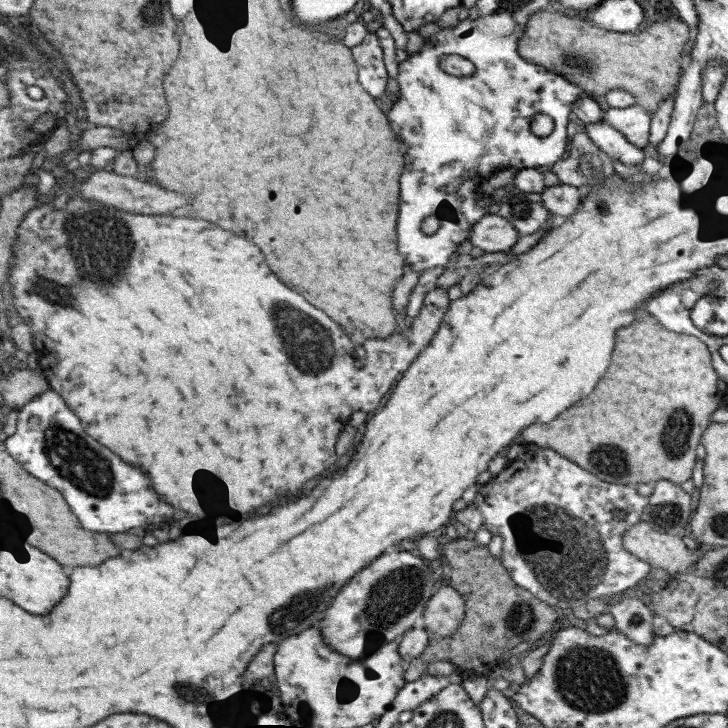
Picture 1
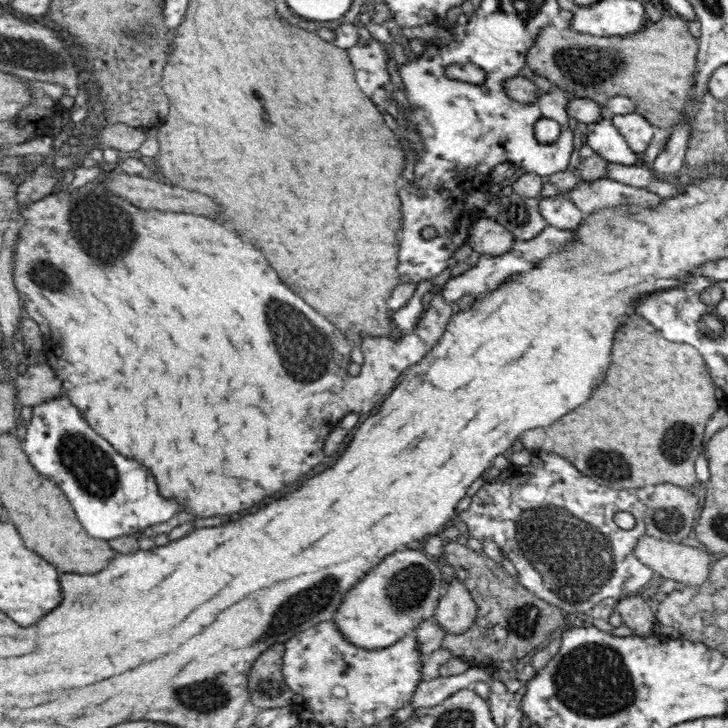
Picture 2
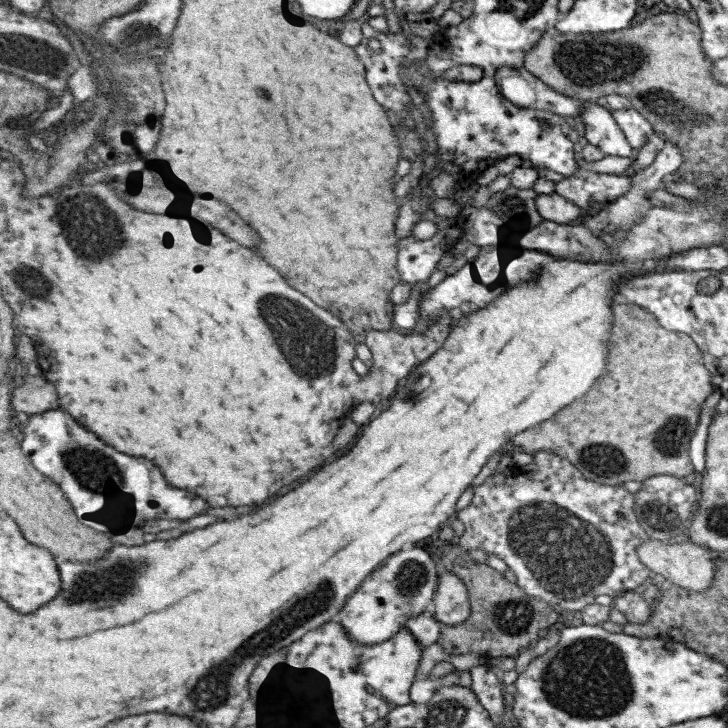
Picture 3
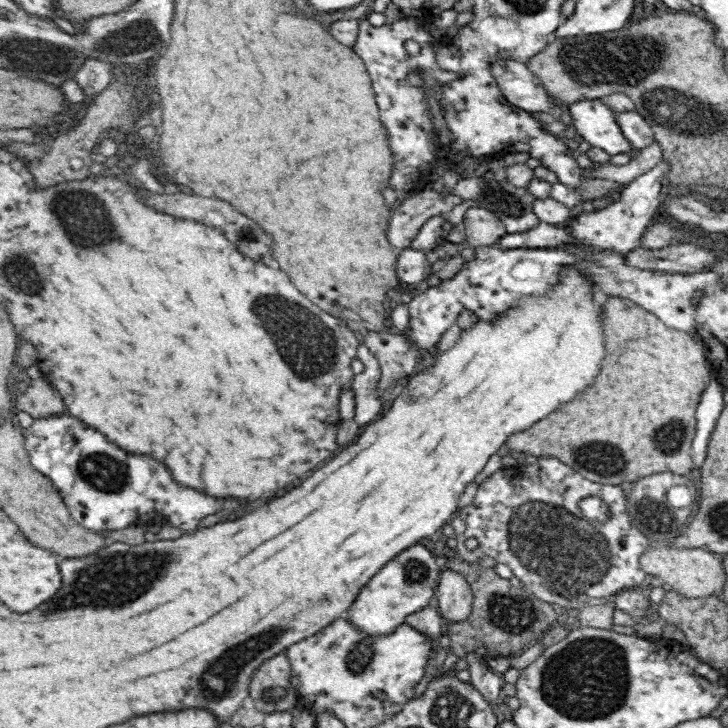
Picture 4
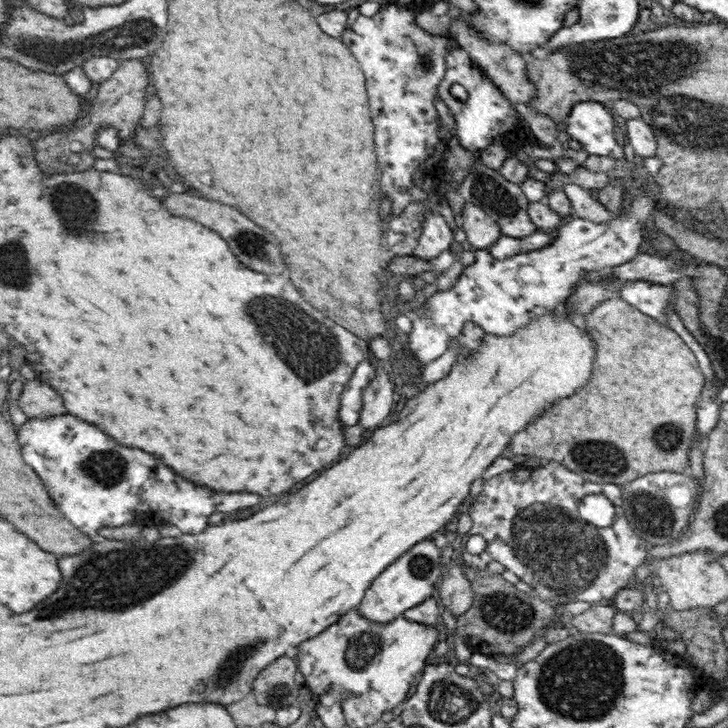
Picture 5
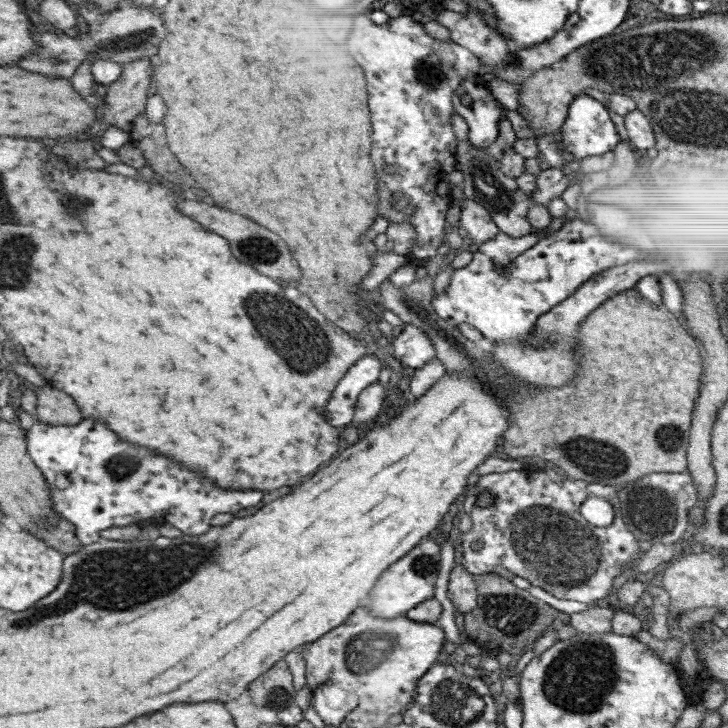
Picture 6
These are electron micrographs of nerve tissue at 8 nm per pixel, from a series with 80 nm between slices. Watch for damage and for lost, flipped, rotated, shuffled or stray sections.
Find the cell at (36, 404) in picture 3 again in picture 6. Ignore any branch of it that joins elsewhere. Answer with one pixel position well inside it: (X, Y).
(56, 408)

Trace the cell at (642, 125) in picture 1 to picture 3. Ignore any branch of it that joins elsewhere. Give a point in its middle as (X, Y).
(637, 131)

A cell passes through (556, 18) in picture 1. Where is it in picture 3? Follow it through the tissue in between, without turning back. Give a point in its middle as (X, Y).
(660, 66)

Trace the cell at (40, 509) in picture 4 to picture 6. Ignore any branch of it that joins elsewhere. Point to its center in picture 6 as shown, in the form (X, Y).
(0, 449)

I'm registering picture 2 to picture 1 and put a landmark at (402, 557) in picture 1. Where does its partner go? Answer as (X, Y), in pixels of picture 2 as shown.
(405, 557)

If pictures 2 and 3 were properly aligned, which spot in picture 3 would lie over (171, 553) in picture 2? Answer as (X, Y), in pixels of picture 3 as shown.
(175, 549)

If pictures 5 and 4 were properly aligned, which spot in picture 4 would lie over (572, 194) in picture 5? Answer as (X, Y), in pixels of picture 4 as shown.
(573, 190)

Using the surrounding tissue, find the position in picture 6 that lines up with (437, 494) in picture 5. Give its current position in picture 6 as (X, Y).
(432, 493)

